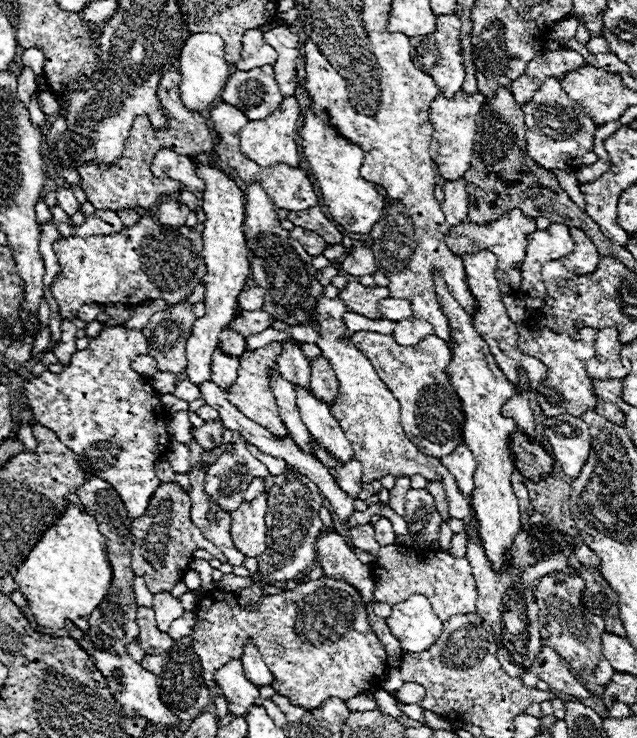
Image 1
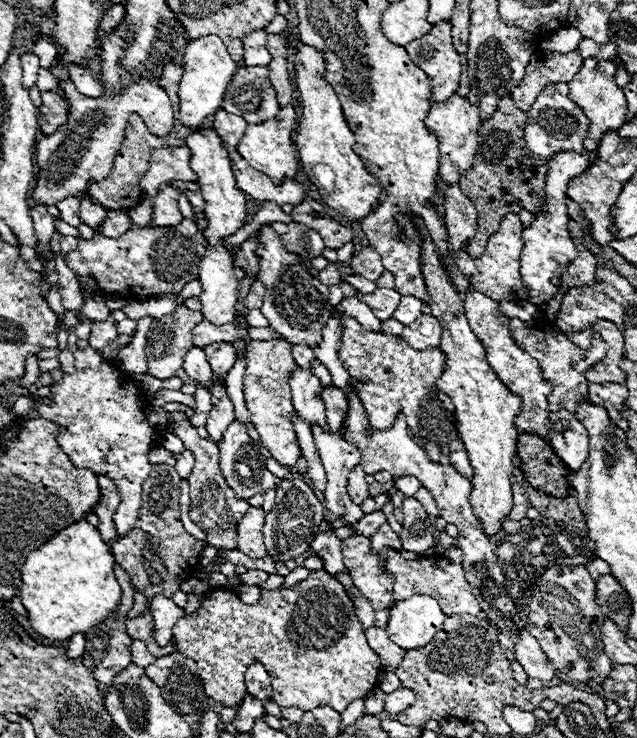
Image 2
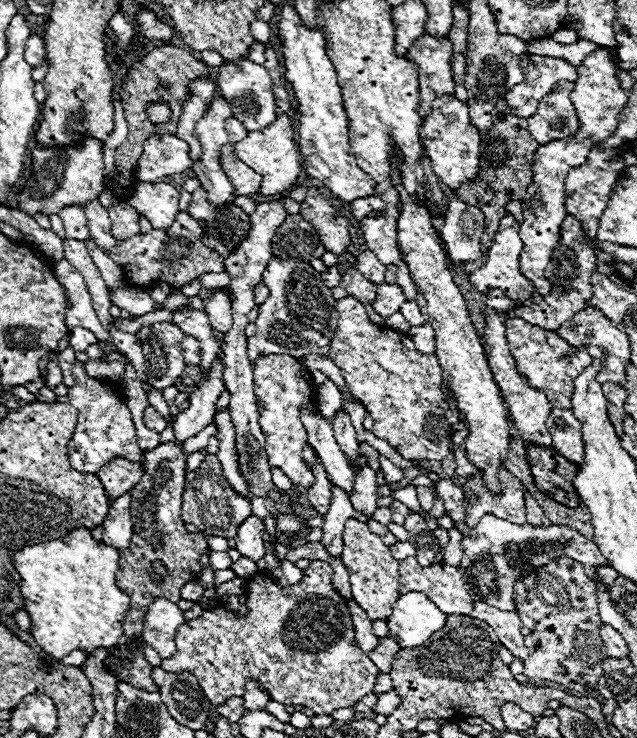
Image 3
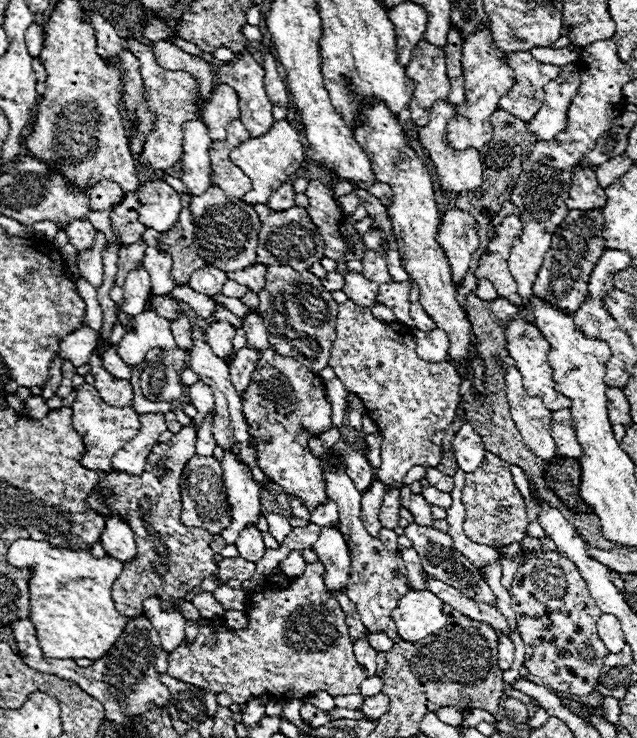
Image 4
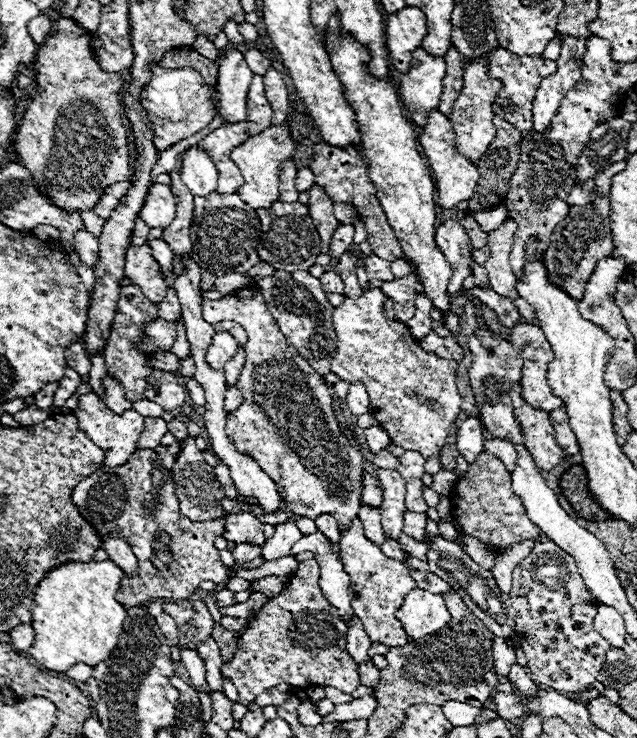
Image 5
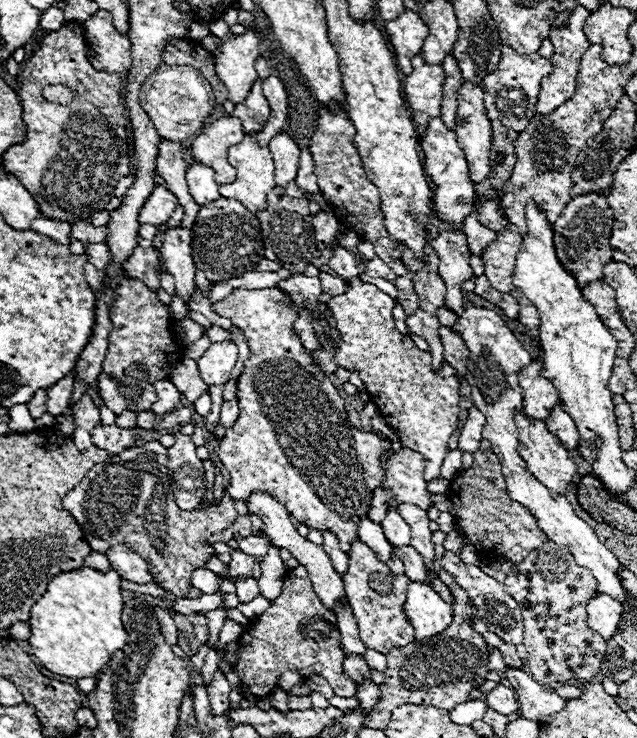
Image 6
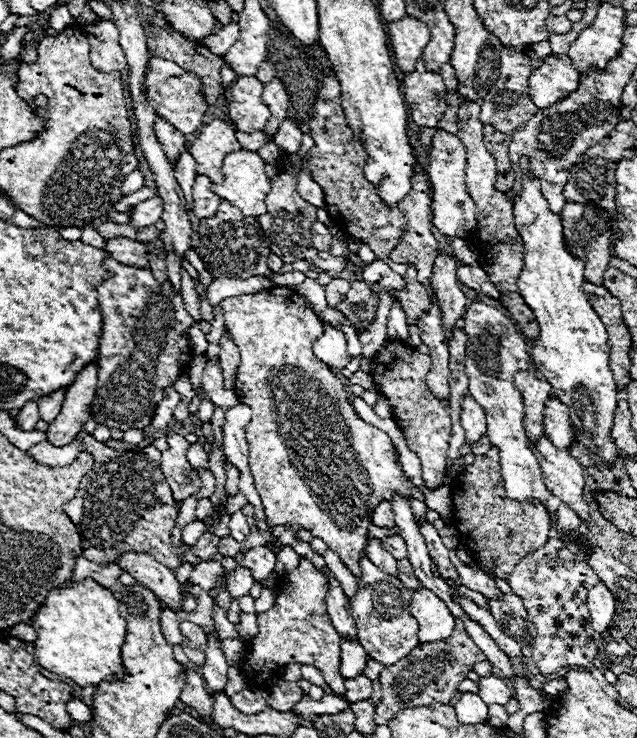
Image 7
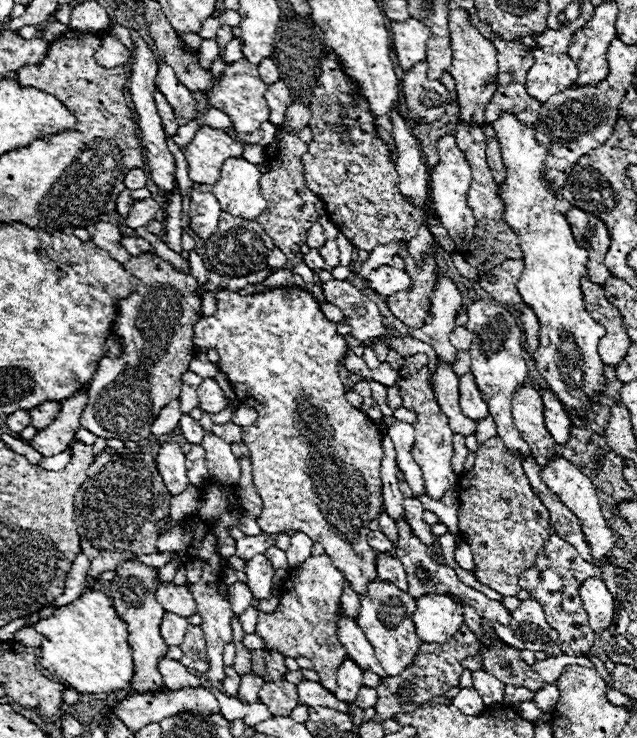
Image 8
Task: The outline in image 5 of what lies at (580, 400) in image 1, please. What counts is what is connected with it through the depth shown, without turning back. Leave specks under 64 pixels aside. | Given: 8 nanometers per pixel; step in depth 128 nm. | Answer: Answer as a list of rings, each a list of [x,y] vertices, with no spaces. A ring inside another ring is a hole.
[[[516,324],[510,332],[510,344],[512,348],[522,356],[524,360],[524,366],[522,366],[522,378],[520,378],[520,386],[522,386],[522,394],[524,394],[524,400],[530,404],[530,406],[536,406],[538,410],[556,410],[556,408],[562,408],[564,402],[552,394],[550,390],[550,384],[548,384],[548,364],[552,362],[554,354],[552,354],[552,348],[542,332],[540,326],[536,324]]]

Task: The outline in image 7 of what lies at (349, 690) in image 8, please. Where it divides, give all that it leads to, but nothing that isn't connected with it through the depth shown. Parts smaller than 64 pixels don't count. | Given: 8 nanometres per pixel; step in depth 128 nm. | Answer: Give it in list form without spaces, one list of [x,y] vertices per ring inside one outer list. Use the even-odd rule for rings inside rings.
[[[342,638],[342,662],[340,662],[340,674],[344,678],[354,678],[356,674],[364,672],[368,654],[360,646],[358,640]]]

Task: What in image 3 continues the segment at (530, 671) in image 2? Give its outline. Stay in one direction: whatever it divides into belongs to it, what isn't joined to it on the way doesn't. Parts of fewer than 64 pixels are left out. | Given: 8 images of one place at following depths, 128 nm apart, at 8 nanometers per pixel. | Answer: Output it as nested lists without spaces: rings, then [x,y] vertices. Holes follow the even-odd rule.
[[[474,602],[474,610],[470,614],[476,620],[486,622],[492,626],[500,638],[500,642],[514,654],[514,658],[520,658],[522,662],[530,656],[530,650],[524,644],[524,636],[520,632],[520,618],[512,612],[496,610],[484,602]]]

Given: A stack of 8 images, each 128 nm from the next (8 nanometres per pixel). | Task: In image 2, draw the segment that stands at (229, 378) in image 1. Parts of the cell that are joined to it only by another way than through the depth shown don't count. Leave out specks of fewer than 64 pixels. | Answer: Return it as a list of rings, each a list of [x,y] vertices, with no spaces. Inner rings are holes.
[[[226,382],[214,386],[212,390],[212,410],[208,414],[208,422],[206,422],[206,430],[208,430],[208,436],[214,440],[214,442],[220,442],[224,430],[230,426],[230,422],[234,420],[234,406],[226,394]]]

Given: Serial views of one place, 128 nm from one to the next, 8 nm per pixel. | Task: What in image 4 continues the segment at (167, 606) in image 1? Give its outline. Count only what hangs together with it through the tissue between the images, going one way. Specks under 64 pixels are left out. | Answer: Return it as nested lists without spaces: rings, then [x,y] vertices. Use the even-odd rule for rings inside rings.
[[[152,596],[144,602],[144,616],[160,634],[160,646],[164,652],[172,652],[184,640],[182,614],[178,610],[164,610],[160,598]]]

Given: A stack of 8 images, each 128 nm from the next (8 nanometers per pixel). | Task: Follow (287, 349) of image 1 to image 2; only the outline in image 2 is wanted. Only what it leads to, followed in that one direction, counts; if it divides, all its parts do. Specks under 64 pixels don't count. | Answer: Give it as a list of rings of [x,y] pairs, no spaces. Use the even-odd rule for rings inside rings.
[[[298,366],[290,378],[288,378],[290,390],[292,390],[292,402],[298,414],[310,424],[320,422],[320,426],[326,426],[324,422],[324,402],[320,398],[320,380],[306,368]]]

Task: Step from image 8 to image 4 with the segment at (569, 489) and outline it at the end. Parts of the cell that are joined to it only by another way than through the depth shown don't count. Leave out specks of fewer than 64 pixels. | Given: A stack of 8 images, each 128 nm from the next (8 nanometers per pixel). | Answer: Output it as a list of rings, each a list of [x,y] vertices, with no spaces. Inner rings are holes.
[[[508,366],[506,376],[506,398],[510,404],[512,420],[522,436],[522,442],[542,460],[550,462],[556,458],[556,446],[550,436],[550,410],[538,396],[528,396],[522,386],[522,376],[516,366]]]

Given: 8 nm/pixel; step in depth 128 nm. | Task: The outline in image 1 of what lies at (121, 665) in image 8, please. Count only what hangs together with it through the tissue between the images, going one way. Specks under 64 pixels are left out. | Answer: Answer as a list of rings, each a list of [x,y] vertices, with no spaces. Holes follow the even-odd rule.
[[[68,502],[62,516],[30,550],[14,580],[26,596],[36,622],[42,626],[62,628],[64,620],[90,616],[104,600],[112,580],[112,568],[106,558],[104,536],[98,532],[98,522],[88,512],[82,512],[78,504]],[[136,576],[133,582],[133,591],[138,606],[151,608],[154,600],[154,594],[150,592],[144,578]]]

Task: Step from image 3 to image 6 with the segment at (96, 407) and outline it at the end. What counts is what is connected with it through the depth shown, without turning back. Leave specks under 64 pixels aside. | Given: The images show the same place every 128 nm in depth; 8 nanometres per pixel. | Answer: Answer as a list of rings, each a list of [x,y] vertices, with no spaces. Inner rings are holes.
[[[102,422],[96,424],[96,428],[90,432],[92,434],[92,442],[106,450],[110,456],[114,454],[120,454],[128,448],[132,448],[132,444],[140,438],[140,428],[134,426],[134,428],[120,428],[116,424],[112,426],[104,426]]]

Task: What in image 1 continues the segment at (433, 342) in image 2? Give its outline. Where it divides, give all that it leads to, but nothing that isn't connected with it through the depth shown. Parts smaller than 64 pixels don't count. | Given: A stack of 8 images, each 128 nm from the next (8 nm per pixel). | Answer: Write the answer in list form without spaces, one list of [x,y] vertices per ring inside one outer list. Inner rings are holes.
[[[418,318],[400,320],[400,322],[396,322],[396,328],[394,328],[394,338],[400,346],[416,346],[428,334],[434,334],[432,326]]]

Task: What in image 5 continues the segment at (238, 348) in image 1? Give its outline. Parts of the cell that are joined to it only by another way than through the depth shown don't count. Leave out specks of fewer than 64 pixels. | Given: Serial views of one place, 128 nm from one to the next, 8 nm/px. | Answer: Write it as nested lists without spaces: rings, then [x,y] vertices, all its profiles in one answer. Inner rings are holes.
[[[182,440],[170,446],[156,446],[156,450],[136,450],[120,468],[98,468],[72,490],[72,502],[80,514],[100,530],[100,536],[124,536],[138,556],[140,572],[136,576],[122,576],[116,600],[128,610],[142,606],[152,598],[186,600],[204,580],[216,584],[226,582],[226,566],[214,548],[214,540],[224,532],[224,518],[218,522],[192,522],[180,514],[172,466],[180,454]],[[154,454],[156,456],[154,456]],[[120,504],[120,506],[114,506]],[[162,534],[162,538],[158,538]]]

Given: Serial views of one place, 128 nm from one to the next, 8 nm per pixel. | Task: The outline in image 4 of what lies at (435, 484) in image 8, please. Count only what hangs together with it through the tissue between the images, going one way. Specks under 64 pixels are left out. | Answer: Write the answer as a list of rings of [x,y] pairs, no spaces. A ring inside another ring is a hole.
[[[346,300],[338,308],[336,320],[336,342],[332,346],[328,366],[336,372],[348,392],[358,394],[364,408],[370,410],[368,416],[376,422],[382,434],[382,466],[376,472],[376,478],[386,486],[398,486],[404,480],[404,474],[412,466],[430,466],[436,468],[442,458],[442,438],[444,430],[454,422],[460,396],[460,376],[456,368],[448,362],[428,362],[416,354],[416,342],[412,340],[410,328],[400,322],[378,322],[368,308]]]

